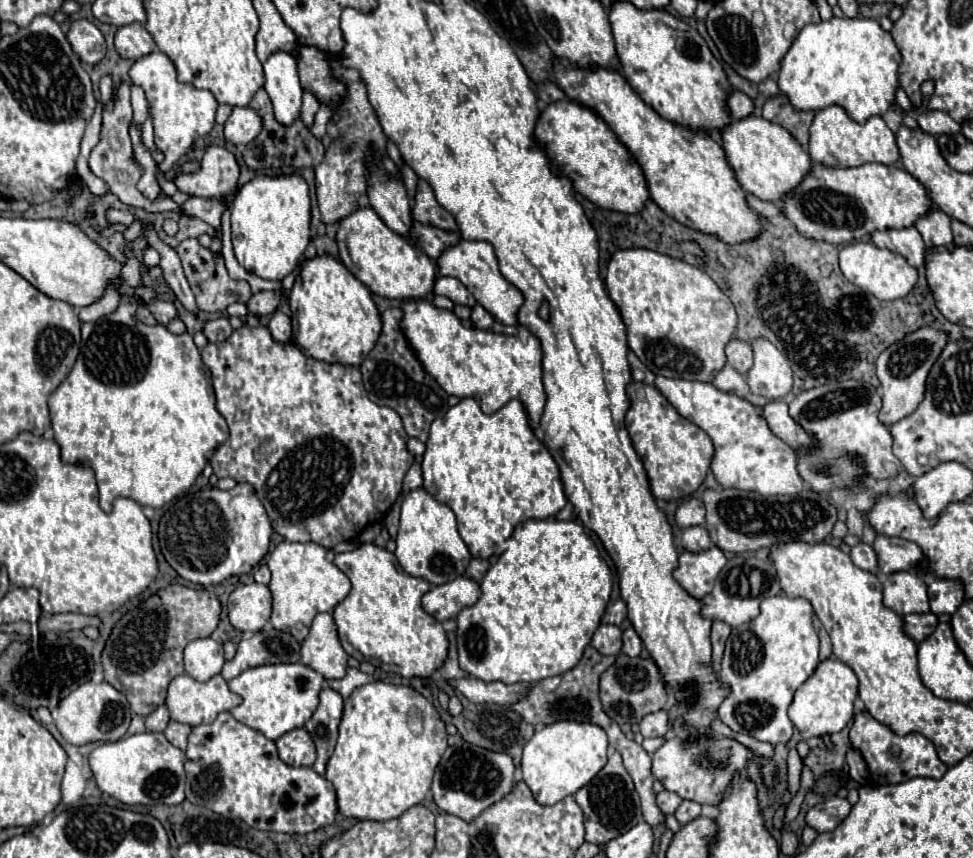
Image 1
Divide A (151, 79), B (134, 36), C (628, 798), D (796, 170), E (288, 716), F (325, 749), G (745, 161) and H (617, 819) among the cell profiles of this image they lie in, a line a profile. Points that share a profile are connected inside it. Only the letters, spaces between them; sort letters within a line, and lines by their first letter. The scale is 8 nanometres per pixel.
A
B
C H
D G
E
F

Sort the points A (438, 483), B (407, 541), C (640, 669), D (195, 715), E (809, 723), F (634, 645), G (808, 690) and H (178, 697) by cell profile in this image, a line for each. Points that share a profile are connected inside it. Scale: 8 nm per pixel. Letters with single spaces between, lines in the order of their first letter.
A
B
C
D H
E G
F

